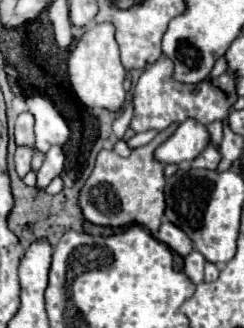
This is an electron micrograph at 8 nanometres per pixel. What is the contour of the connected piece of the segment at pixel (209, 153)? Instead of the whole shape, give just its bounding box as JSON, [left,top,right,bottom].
[192,146,220,170]

